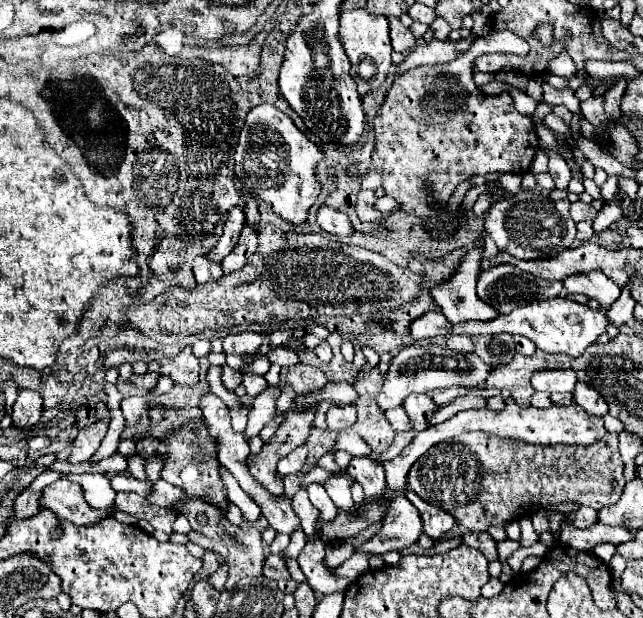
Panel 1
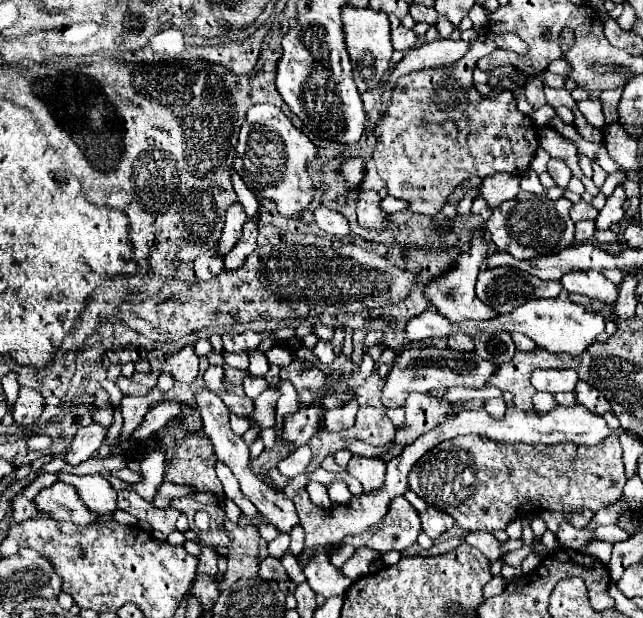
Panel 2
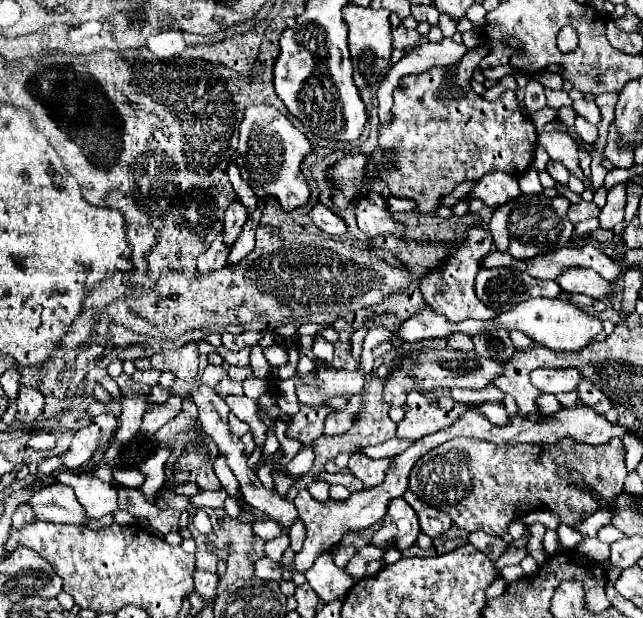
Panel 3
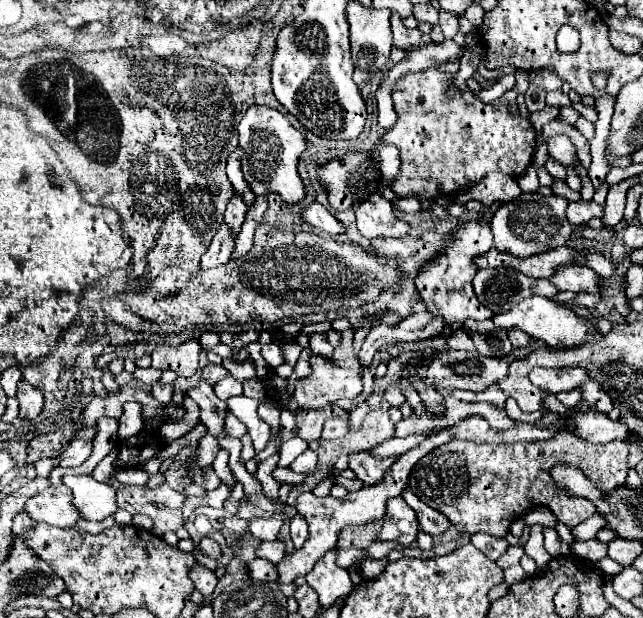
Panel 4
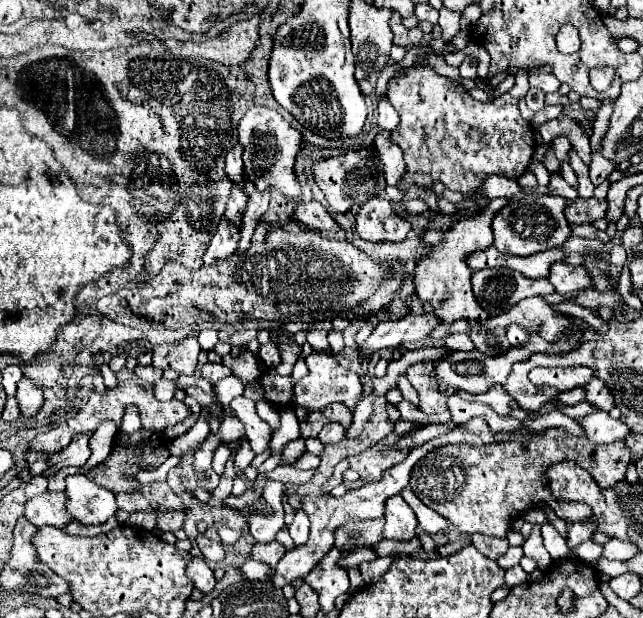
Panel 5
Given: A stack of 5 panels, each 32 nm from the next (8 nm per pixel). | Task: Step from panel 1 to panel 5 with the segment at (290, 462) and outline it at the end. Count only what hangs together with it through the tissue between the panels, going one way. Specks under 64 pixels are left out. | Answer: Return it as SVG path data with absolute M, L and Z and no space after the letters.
M306 451L295 461L294 467L300 468L302 470L310 470L318 468L319 464L319 456Z

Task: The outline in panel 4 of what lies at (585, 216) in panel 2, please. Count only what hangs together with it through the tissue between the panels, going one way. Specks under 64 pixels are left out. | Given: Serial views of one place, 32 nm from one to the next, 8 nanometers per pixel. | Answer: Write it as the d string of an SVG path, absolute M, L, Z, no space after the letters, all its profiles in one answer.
M580 200L580 202L570 202L566 214L568 214L568 220L574 226L578 226L578 224L584 224L584 222L588 222L592 218L600 218L602 216L602 210L604 208L600 204L596 204L594 200L592 202Z

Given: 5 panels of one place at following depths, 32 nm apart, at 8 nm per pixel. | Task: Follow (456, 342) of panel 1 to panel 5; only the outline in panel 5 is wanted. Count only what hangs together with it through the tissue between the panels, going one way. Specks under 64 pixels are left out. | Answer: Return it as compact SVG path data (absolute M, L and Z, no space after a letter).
M450 334L446 338L446 348L448 350L474 350L474 344L468 334Z

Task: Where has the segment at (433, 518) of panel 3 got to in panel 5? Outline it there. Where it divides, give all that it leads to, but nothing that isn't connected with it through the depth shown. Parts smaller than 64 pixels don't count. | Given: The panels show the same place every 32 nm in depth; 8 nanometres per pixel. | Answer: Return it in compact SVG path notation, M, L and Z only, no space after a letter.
M404 488L402 498L408 502L408 506L410 506L410 508L414 510L414 514L418 516L418 526L420 526L420 530L424 530L424 532L428 532L428 534L438 534L438 532L444 532L444 530L446 530L448 520L446 520L444 516L440 516L438 512L430 510L426 504L422 504L410 488Z

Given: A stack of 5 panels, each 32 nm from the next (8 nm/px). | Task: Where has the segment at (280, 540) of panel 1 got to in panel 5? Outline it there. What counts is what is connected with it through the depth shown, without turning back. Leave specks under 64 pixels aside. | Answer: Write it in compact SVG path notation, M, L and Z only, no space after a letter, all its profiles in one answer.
M258 542L258 544L254 544L254 548L252 548L252 558L254 560L260 560L260 562L266 562L268 566L272 566L272 568L276 568L276 564L280 562L280 558L284 556L284 552L286 552L286 548L280 544L280 542L268 542L268 544L262 544L262 542Z

